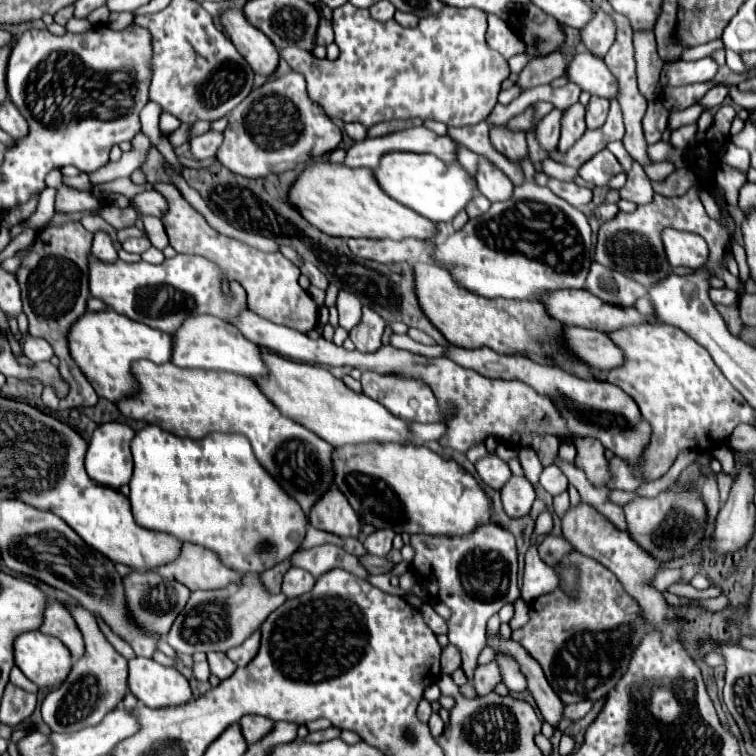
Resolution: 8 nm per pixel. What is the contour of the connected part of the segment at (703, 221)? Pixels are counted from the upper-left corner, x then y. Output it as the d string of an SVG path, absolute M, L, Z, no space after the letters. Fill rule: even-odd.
M692 187L682 197L672 197L670 199L670 197L656 195L650 205L638 205L638 209L634 213L622 213L620 211L612 221L606 221L600 227L594 259L598 263L606 265L606 267L612 267L616 271L624 271L624 275L628 273L628 277L636 279L644 287L650 287L652 283L656 283L656 279L660 279L660 277L670 273L668 261L664 259L662 239L660 239L660 233L666 227L674 227L678 231L698 233L710 247L708 269L712 271L712 275L722 279L728 289L732 289L736 293L744 293L744 283L738 277L730 275L730 271L722 263L724 261L724 253L726 253L726 243L728 243L728 231L720 223L716 223L714 219L710 219L706 215L696 187Z

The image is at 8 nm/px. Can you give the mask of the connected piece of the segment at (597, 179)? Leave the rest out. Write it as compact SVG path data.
M604 149L604 151L596 153L590 161L586 161L586 163L580 167L578 175L580 175L584 181L588 181L588 183L592 183L592 185L596 185L596 187L608 187L610 179L612 179L614 175L622 173L622 171L624 171L624 169L620 167L618 159L616 159L608 149Z

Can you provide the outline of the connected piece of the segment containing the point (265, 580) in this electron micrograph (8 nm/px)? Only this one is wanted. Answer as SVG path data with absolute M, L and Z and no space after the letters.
M286 559L286 561L282 561L280 565L264 571L264 573L260 575L260 581L262 581L262 585L268 589L268 593L272 593L272 595L280 593L280 589L282 589L282 577L284 577L284 573L286 573L288 569L290 569L290 561Z

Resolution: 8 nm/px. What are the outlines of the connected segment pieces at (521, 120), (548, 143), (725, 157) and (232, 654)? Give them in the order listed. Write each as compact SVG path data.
M528 107L524 113L520 113L518 117L510 119L510 121L508 121L508 125L510 125L510 127L514 127L514 129L528 131L528 129L532 127L532 117L534 117L534 109L532 109L532 107Z
M552 109L538 125L538 141L544 149L552 151L556 149L558 145L558 139L560 139L560 127L562 127L562 115L564 111L562 109Z
M726 143L724 151L722 151L722 161L730 167L746 171L750 167L750 153L746 149L736 147L734 143Z
M256 629L242 645L228 649L226 655L236 663L236 667L244 667L256 657L258 647L260 647L260 629Z

